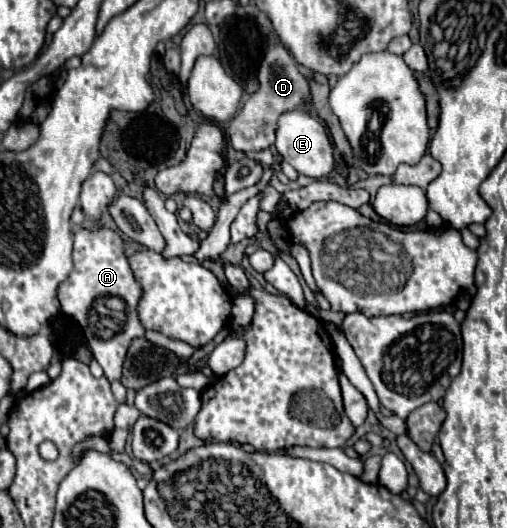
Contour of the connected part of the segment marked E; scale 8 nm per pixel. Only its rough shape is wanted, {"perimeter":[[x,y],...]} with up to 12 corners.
{"perimeter":[[314,114],[278,118],[274,146],[304,176],[334,168],[326,128]]}

